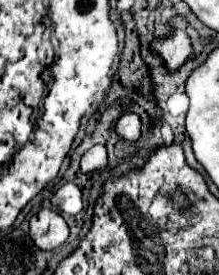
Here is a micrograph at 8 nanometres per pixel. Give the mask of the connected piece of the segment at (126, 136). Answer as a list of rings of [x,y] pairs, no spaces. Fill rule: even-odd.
[[[125,113],[115,123],[115,133],[125,143],[135,143],[141,139],[141,117],[137,113]]]

